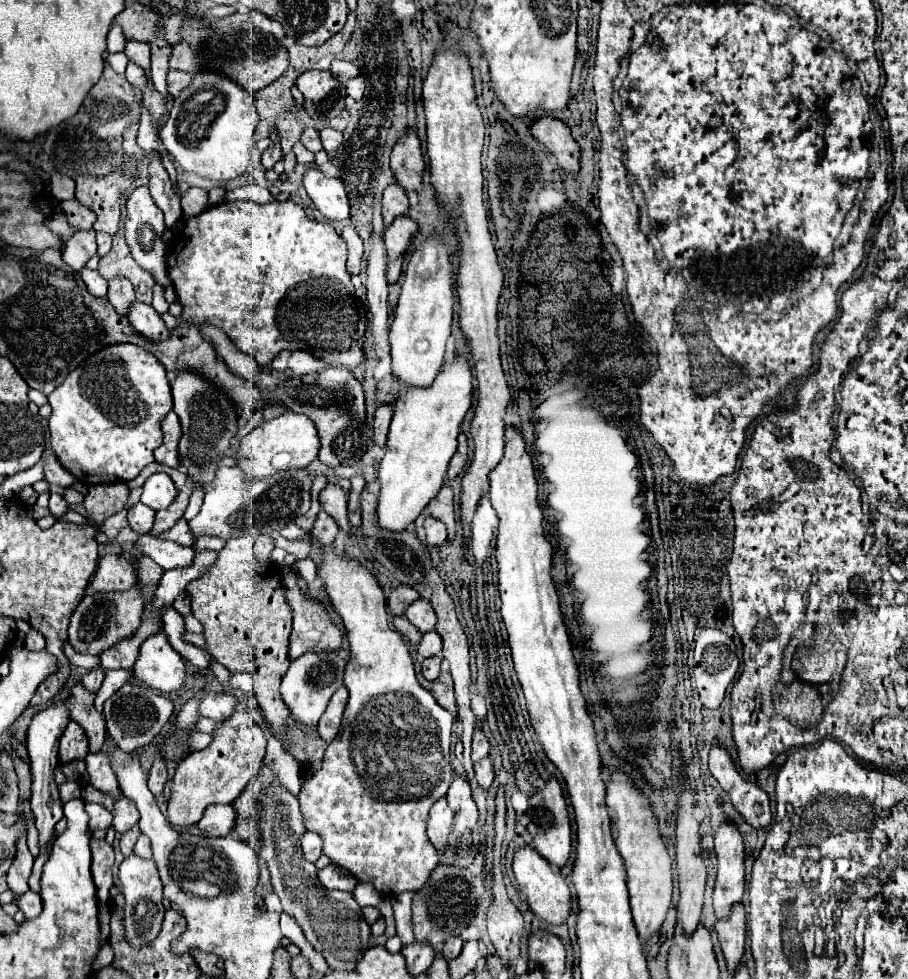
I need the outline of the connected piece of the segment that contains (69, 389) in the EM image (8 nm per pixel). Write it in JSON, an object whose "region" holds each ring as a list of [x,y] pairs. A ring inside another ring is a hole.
{"region":[[[123,343],[101,349],[73,373],[69,373],[63,385],[59,385],[49,395],[49,405],[53,407],[53,413],[49,417],[49,443],[55,449],[57,459],[71,475],[75,475],[79,483],[97,485],[131,481],[143,467],[155,461],[153,451],[161,445],[163,439],[161,421],[173,409],[173,399],[165,367],[157,359],[153,359],[149,351],[131,343]]]}

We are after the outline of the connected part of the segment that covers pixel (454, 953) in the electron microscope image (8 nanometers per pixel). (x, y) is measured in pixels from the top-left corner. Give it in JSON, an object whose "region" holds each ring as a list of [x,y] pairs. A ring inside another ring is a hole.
{"region":[[[453,937],[453,939],[449,939],[449,941],[443,945],[441,953],[443,953],[443,957],[445,957],[447,961],[451,961],[451,959],[459,957],[461,947],[463,947],[463,939],[461,939],[461,937]]]}

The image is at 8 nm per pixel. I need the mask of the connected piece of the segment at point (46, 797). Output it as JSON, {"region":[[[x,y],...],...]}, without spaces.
{"region":[[[57,701],[53,703],[51,707],[47,707],[45,711],[37,713],[27,729],[27,751],[29,751],[29,757],[31,757],[31,773],[33,773],[33,783],[31,783],[31,809],[37,817],[35,825],[37,825],[37,831],[39,831],[39,841],[41,841],[41,853],[39,857],[35,859],[35,865],[33,865],[33,875],[29,877],[29,889],[39,893],[39,881],[41,881],[41,871],[43,871],[43,865],[47,861],[47,853],[45,853],[45,843],[49,841],[51,837],[51,831],[55,827],[55,823],[63,817],[63,805],[59,801],[59,791],[57,791],[57,785],[55,785],[55,779],[53,779],[53,769],[57,765],[57,749],[59,749],[59,739],[63,735],[63,729],[67,727],[69,723],[69,711],[65,709],[65,703]]]}

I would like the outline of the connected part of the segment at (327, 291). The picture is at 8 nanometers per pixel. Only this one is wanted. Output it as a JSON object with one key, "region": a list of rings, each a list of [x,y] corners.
{"region":[[[233,201],[233,203],[213,205],[205,211],[201,211],[199,215],[187,219],[185,225],[175,233],[173,241],[167,245],[167,271],[173,281],[177,301],[183,307],[183,311],[181,311],[183,325],[201,327],[203,323],[207,323],[217,329],[223,329],[227,333],[227,337],[231,339],[231,343],[237,349],[241,349],[243,353],[247,353],[259,365],[269,365],[273,361],[273,357],[283,349],[289,349],[289,351],[335,351],[335,353],[339,353],[339,357],[331,357],[331,361],[329,361],[331,365],[357,367],[365,361],[363,335],[367,329],[367,311],[355,297],[355,287],[351,285],[351,277],[345,271],[345,261],[347,261],[347,245],[345,245],[343,237],[337,235],[337,231],[329,223],[311,221],[305,215],[305,211],[293,201],[283,201],[283,203],[271,201],[271,203],[263,203],[263,205],[253,203],[253,201]]]}

